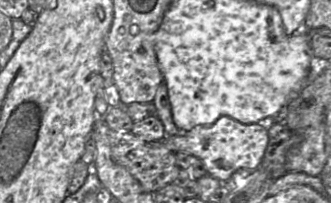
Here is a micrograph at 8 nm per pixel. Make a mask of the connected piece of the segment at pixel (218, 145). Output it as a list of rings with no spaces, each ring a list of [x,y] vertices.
[[[221,116],[211,125],[196,126],[162,140],[174,153],[184,151],[198,157],[207,173],[222,183],[229,180],[237,170],[256,170],[262,162],[268,141],[268,130],[260,124],[241,123],[229,116]]]

